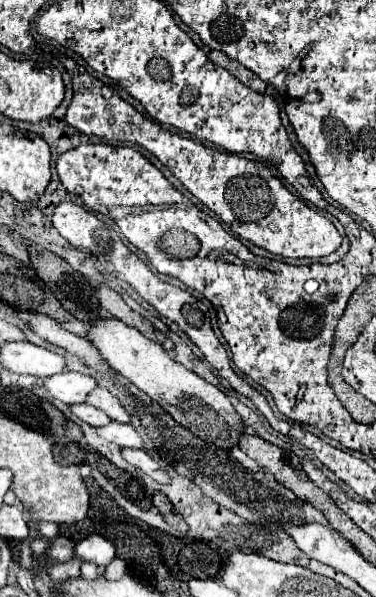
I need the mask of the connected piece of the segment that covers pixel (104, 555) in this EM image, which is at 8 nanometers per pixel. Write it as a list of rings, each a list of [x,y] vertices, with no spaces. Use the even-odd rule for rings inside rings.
[[[89,535],[81,543],[75,545],[75,553],[83,563],[95,563],[97,567],[109,567],[115,559],[115,547],[103,535]]]

